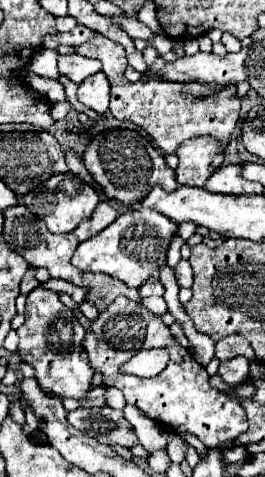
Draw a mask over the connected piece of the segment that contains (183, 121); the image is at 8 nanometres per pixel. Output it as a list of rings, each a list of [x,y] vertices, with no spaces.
[[[94,35],[94,39],[74,47],[74,53],[98,59],[102,63],[100,71],[106,75],[112,87],[110,89],[112,91],[110,113],[120,121],[130,121],[142,127],[164,153],[174,153],[182,141],[202,137],[202,135],[212,135],[214,139],[228,145],[230,135],[238,121],[238,111],[240,111],[240,101],[238,97],[234,97],[232,85],[226,85],[226,87],[220,87],[220,85],[212,87],[212,85],[202,85],[202,83],[180,85],[180,83],[170,83],[170,81],[156,83],[154,79],[130,83],[124,77],[124,71],[128,65],[124,48],[106,39],[104,35]]]

